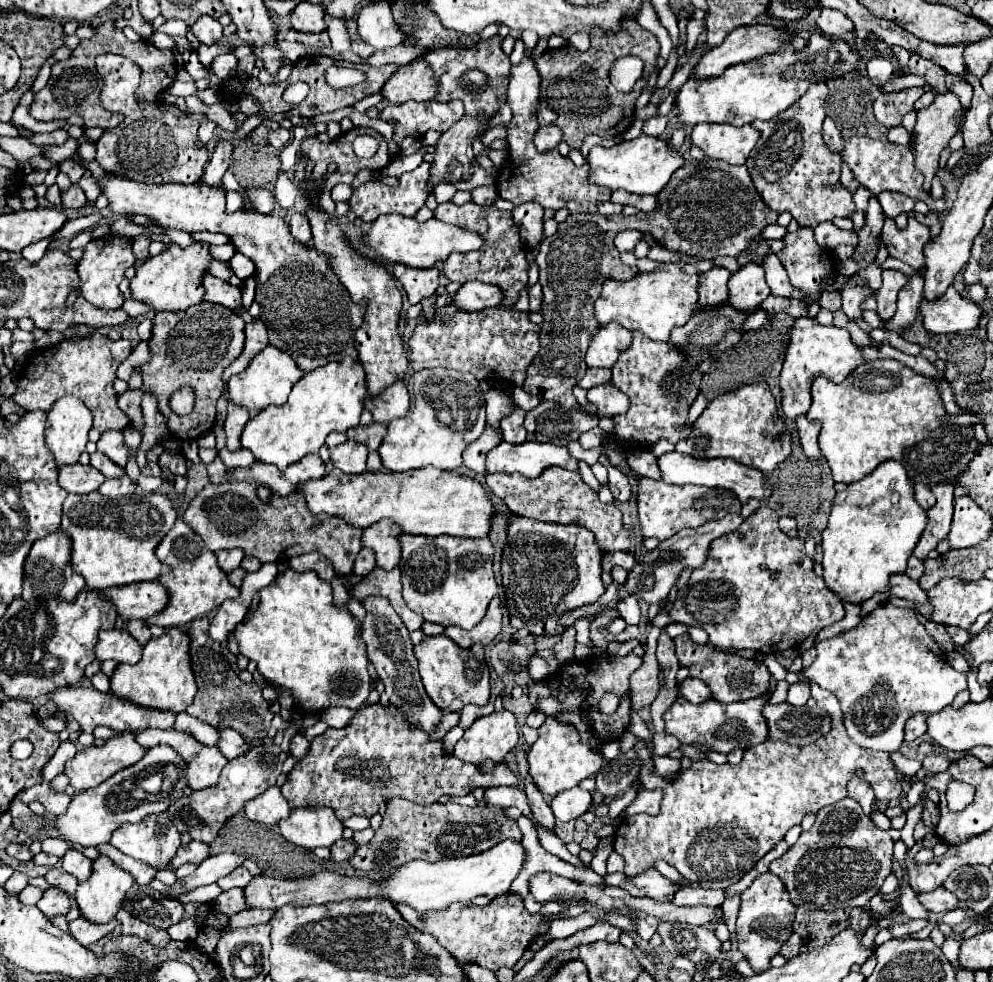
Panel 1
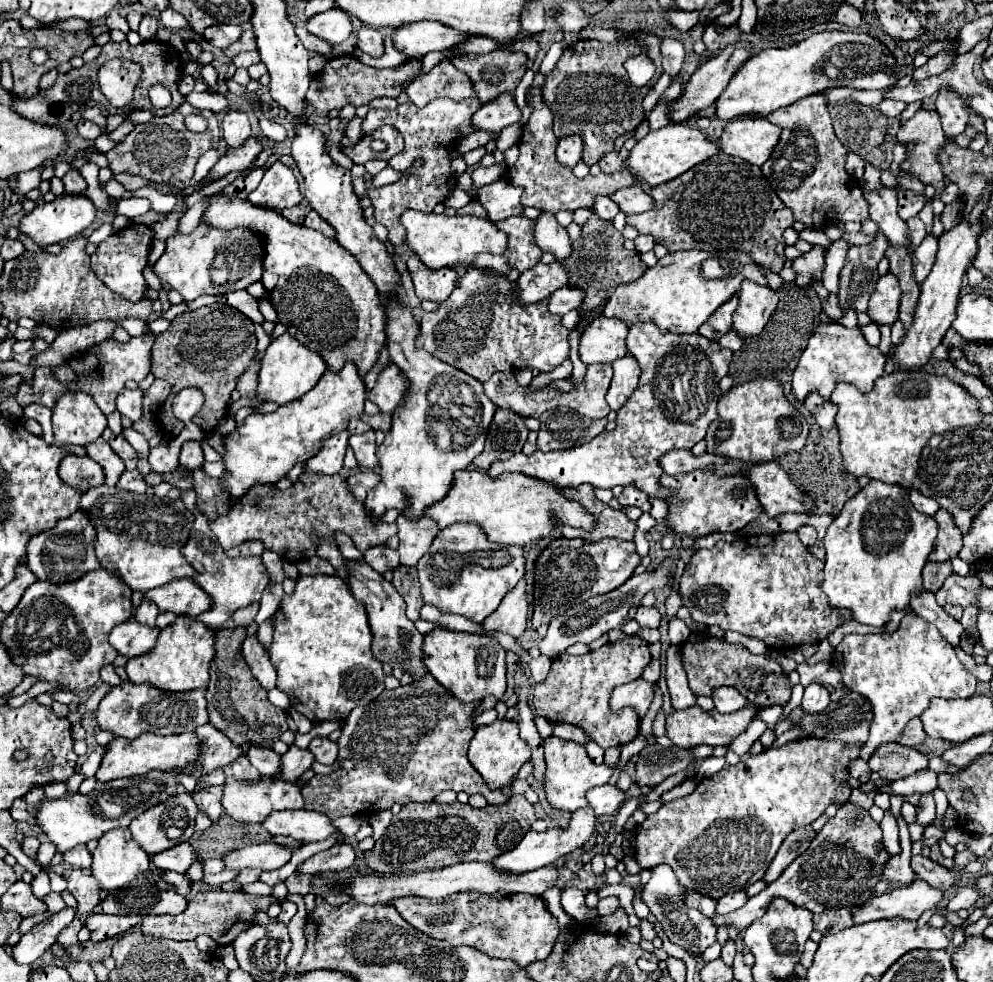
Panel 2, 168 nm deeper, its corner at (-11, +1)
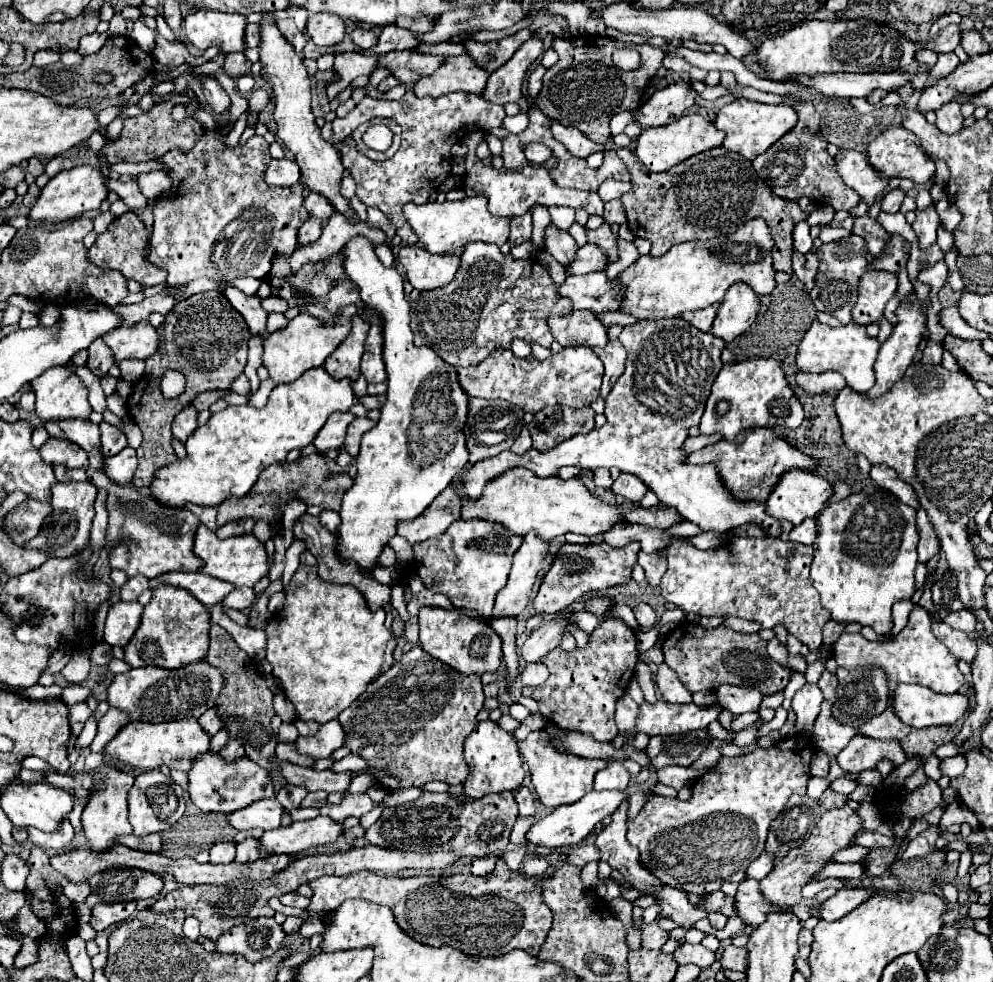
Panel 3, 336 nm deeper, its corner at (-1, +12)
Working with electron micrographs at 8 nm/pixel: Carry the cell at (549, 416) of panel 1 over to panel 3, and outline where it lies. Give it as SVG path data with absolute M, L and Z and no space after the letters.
M557 405L535 413L535 419L527 425L533 439L533 449L547 451L577 433L589 433L595 427L593 417L595 411L591 407L571 409Z

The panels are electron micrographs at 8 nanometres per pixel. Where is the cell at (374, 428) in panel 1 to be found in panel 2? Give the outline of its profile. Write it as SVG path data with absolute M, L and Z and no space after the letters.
M375 414L375 416L361 416L361 420L365 422L365 424L369 424L373 430L379 430L379 432L383 432L383 434L387 434L389 432L389 428L391 428L391 414Z

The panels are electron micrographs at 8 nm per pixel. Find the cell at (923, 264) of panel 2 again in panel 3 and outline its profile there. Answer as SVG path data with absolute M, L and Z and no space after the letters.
M929 205L927 209L915 211L915 213L917 213L917 217L913 221L913 231L919 237L921 249L925 249L925 247L935 243L935 231L941 225L941 221L939 221L939 215L935 211L935 205Z

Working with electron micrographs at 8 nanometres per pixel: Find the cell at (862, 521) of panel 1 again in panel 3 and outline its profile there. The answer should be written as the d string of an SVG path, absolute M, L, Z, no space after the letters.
M867 487L861 493L851 493L839 503L829 503L817 517L819 535L813 543L815 559L811 563L811 581L821 595L821 605L831 611L831 619L837 623L859 623L873 627L877 635L889 635L893 629L891 607L895 601L911 599L917 591L913 571L917 565L917 529L915 509L901 503L885 489Z

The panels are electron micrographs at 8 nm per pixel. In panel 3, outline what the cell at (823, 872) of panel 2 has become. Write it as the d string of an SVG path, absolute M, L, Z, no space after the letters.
M841 807L841 809L831 809L827 813L823 813L823 817L819 819L819 823L813 827L809 839L801 845L789 851L789 855L773 867L773 871L761 881L761 891L763 895L773 903L773 905L787 905L787 907L795 907L801 901L801 887L805 885L805 881L809 881L813 875L819 873L819 869L825 863L831 863L831 855L837 849L845 849L847 845L851 845L853 837L861 831L861 819L857 817L857 813L849 807Z

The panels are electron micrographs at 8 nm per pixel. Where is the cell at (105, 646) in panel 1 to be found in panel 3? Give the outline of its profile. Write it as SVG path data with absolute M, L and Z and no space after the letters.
M119 601L115 605L111 605L109 613L107 613L107 621L105 621L105 637L103 641L109 645L119 645L125 647L131 639L131 635L135 633L135 629L139 627L139 619L143 613L143 605L139 605L137 601Z

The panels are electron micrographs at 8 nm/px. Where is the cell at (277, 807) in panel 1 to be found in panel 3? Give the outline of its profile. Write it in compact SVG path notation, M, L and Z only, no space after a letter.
M213 751L199 753L199 757L195 757L195 765L191 765L191 769L187 771L187 783L189 783L187 793L191 801L205 813L233 813L265 797L277 799L283 805L283 809L291 813L293 809L301 805L303 797L309 793L307 789L297 787L297 785L287 785L279 793L275 793L269 773L261 769L257 763L253 763L249 757L225 761L219 757L219 753L213 753Z

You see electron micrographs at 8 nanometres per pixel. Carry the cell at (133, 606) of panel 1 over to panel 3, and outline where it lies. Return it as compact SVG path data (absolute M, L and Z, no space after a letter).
M167 573L161 575L157 579L151 579L151 589L157 587L159 583L167 583L167 585L175 585L181 589L187 589L191 595L195 595L205 607L211 607L215 603L221 603L223 597L233 591L235 587L227 581L219 581L215 577L203 575L203 573Z

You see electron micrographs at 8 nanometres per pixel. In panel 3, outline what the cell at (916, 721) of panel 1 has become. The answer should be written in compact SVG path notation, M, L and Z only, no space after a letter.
M887 709L885 713L873 717L871 721L863 723L859 727L859 733L865 735L865 737L873 737L873 739L895 739L895 741L901 741L909 735L911 727L909 725L903 725L903 721L899 721L899 717Z

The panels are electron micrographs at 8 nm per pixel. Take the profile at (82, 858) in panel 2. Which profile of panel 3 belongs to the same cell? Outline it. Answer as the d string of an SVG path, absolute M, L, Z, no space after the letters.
M63 821L63 825L59 825L59 829L55 833L45 833L39 831L35 827L27 829L29 831L29 843L39 845L43 849L53 849L53 851L63 851L65 847L69 847L71 839L73 839L73 827L69 821Z

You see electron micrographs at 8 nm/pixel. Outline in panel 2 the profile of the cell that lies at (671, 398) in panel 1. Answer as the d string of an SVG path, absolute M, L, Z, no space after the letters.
M649 322L633 324L629 328L627 348L629 354L637 358L641 376L633 396L617 412L617 428L613 432L603 432L601 436L595 436L593 442L569 450L537 450L531 456L517 452L505 462L495 462L489 468L489 476L521 472L555 486L579 486L587 482L595 488L613 488L617 484L635 484L649 496L669 498L671 492L657 484L663 474L657 458L677 446L691 448L693 442L703 440L711 420L717 416L717 402L721 396L719 380L727 374L731 350L721 350L717 342L707 340L701 334L685 336L661 332Z

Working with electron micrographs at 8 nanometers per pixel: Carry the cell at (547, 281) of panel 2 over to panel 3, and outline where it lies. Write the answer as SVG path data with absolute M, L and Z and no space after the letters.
M587 243L585 247L581 247L575 255L575 261L567 267L567 273L573 275L587 275L593 271L605 271L609 265L607 261L607 253L603 253L597 245Z

